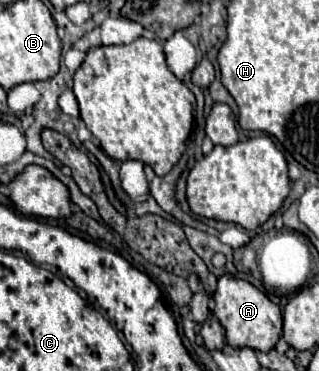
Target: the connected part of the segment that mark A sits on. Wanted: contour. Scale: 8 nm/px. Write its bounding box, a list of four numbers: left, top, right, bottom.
[213,274,281,352]

